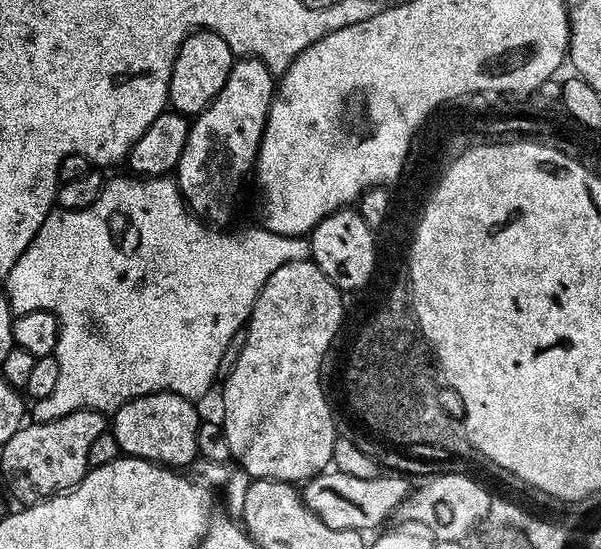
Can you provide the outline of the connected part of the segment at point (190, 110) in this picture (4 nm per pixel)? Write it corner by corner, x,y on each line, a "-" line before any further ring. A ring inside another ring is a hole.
194,31
183,41
179,53
175,57
175,65
169,82
168,106
186,117
196,117
203,109
211,105
211,101
223,89
227,77
231,73
235,56
227,41
214,31

